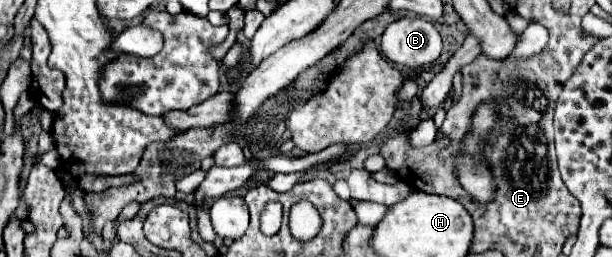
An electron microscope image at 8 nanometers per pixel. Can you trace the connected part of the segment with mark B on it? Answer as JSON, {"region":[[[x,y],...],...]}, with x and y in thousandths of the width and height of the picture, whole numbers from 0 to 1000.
{"region":[[[655,66],[629,113],[623,198],[636,237],[685,261],[714,237],[721,214],[721,136],[691,66]]]}

